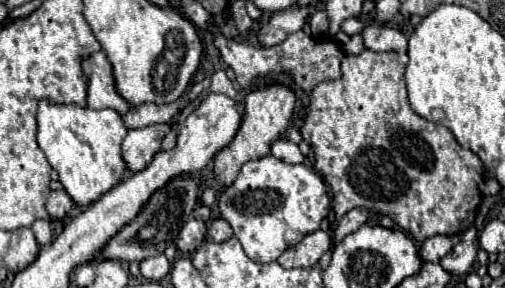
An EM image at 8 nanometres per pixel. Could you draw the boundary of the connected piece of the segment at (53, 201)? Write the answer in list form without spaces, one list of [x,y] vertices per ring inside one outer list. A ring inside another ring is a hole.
[[[53,190],[47,198],[47,212],[51,220],[61,220],[73,208],[73,200],[67,196],[65,190]]]

